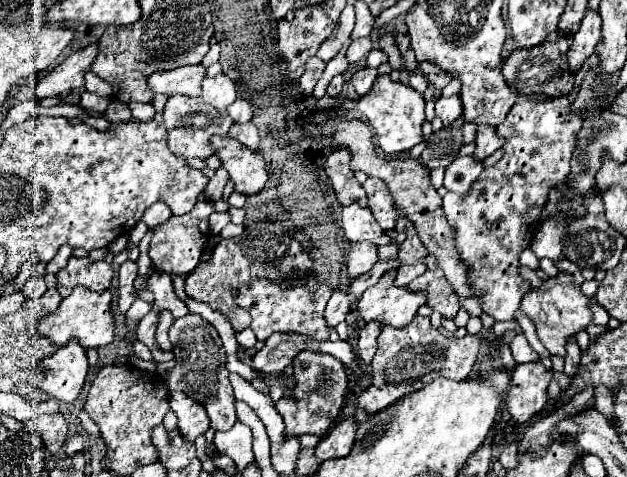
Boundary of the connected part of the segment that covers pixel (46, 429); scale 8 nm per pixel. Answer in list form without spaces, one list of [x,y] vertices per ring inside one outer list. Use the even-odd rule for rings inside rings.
[[[55,412],[55,414],[43,414],[37,420],[25,422],[23,424],[27,432],[35,432],[43,438],[43,444],[47,446],[47,450],[51,454],[59,454],[61,446],[67,438],[67,420],[63,418],[63,414]]]

